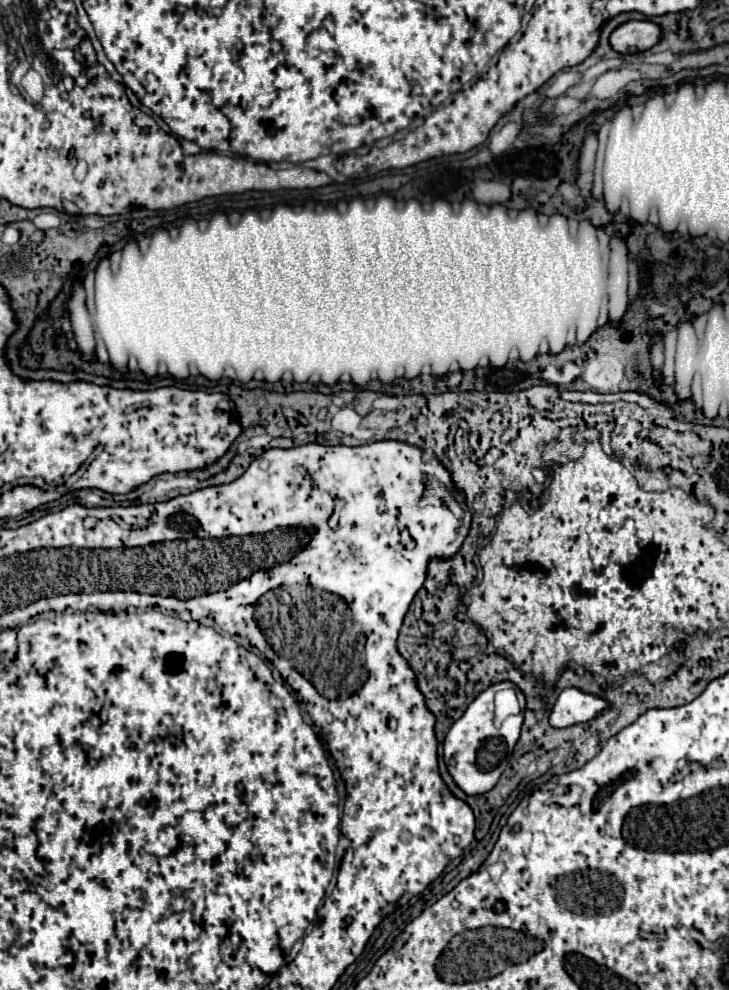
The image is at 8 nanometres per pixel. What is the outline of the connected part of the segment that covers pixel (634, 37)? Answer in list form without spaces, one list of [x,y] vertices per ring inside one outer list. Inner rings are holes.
[[[629,20],[613,30],[609,44],[619,54],[637,54],[649,50],[661,38],[661,28],[647,20]]]

